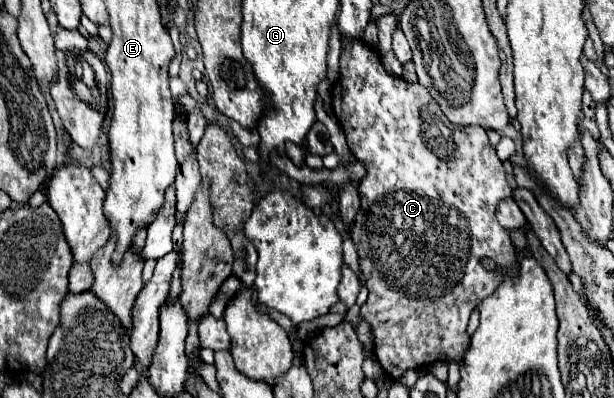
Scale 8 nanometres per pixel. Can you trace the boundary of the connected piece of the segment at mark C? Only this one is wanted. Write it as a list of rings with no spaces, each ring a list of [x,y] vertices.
[[[349,38],[343,40],[343,52],[341,52],[341,76],[333,88],[333,112],[345,132],[347,138],[347,146],[353,152],[353,156],[365,166],[365,176],[359,180],[359,198],[361,198],[361,208],[357,212],[353,230],[351,230],[351,238],[353,244],[357,248],[359,254],[359,264],[365,276],[365,284],[369,288],[369,298],[367,302],[361,306],[361,316],[365,318],[365,322],[371,326],[373,330],[373,344],[375,344],[375,356],[377,362],[381,364],[381,368],[385,370],[387,378],[391,380],[399,380],[407,370],[415,370],[427,364],[433,364],[437,360],[443,362],[463,362],[463,354],[469,348],[469,334],[467,334],[467,322],[471,312],[475,310],[475,306],[487,298],[489,294],[493,294],[493,290],[497,288],[497,284],[501,282],[503,276],[499,276],[497,272],[487,272],[483,268],[483,258],[491,258],[495,260],[495,264],[507,266],[509,274],[517,272],[517,260],[515,260],[515,248],[511,244],[509,232],[505,228],[501,228],[495,220],[495,208],[497,202],[503,198],[511,196],[511,188],[505,180],[505,170],[501,160],[497,158],[495,148],[489,144],[487,140],[487,132],[481,126],[459,126],[447,120],[447,116],[441,112],[441,108],[437,106],[437,102],[433,100],[433,96],[429,94],[429,90],[421,84],[409,84],[403,78],[395,78],[389,76],[379,60],[379,54],[375,48],[365,46],[363,40],[359,38]]]

